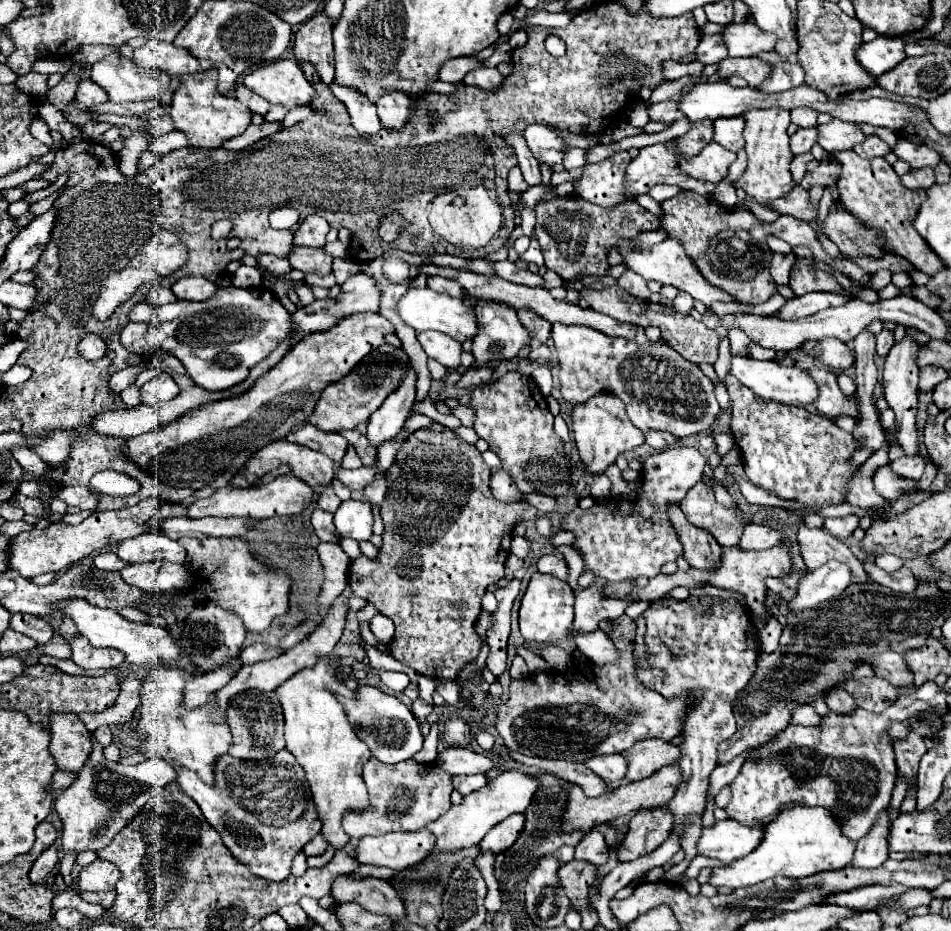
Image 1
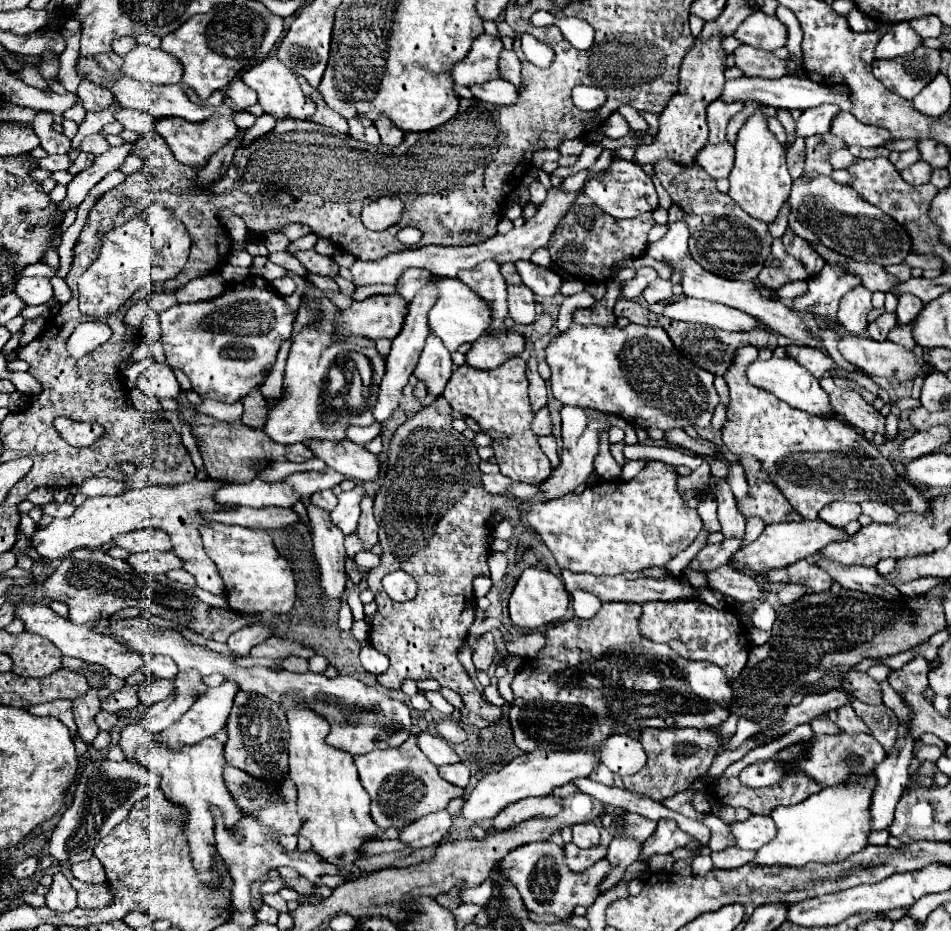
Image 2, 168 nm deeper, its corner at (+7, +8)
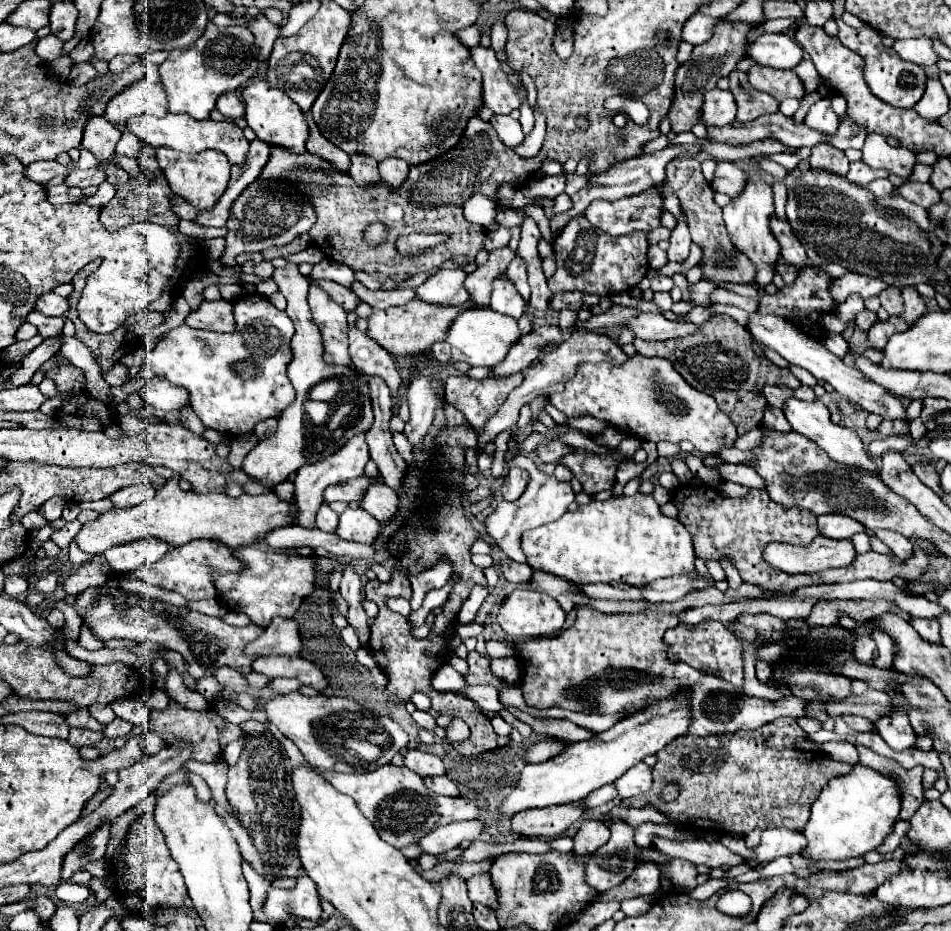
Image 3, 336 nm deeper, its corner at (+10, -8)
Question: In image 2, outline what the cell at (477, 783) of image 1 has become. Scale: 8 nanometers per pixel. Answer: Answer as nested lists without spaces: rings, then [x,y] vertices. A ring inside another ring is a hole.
[[[448,764],[448,766],[440,766],[438,768],[440,776],[460,788],[466,788],[468,780],[470,780],[470,770],[466,764]]]

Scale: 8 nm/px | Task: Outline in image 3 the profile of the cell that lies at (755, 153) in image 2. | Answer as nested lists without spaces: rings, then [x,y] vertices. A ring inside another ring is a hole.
[[[755,168],[749,172],[749,180],[747,180],[743,192],[739,196],[735,196],[723,208],[723,218],[725,218],[729,238],[735,244],[735,248],[741,250],[743,254],[747,254],[749,260],[755,264],[755,268],[757,268],[755,284],[759,284],[759,286],[771,284],[773,274],[775,274],[775,262],[779,256],[779,244],[777,244],[777,240],[769,228],[773,212],[775,212],[773,188],[761,178],[761,174]]]

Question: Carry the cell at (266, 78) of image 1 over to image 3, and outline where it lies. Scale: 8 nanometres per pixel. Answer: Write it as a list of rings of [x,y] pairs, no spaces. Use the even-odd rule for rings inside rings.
[[[253,78],[243,90],[241,90],[243,102],[245,102],[245,120],[249,124],[249,128],[257,134],[257,138],[269,142],[269,144],[277,144],[283,148],[289,148],[291,152],[305,152],[305,142],[309,136],[309,126],[303,118],[301,108],[297,108],[297,104],[293,100],[289,100],[289,96],[285,96],[285,92],[271,88],[267,84],[267,80],[261,78]]]

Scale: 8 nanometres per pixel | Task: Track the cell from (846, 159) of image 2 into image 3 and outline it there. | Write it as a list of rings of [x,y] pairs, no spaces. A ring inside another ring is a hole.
[[[875,180],[873,184],[865,186],[865,190],[873,192],[875,196],[889,196],[889,194],[891,194],[895,188],[893,188],[893,184],[891,184],[889,180]]]

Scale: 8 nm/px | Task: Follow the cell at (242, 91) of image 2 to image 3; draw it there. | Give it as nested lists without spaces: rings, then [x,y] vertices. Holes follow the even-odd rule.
[[[225,92],[225,94],[221,94],[221,98],[217,100],[217,110],[229,120],[245,116],[245,108],[243,108],[243,102],[239,98],[239,92]]]

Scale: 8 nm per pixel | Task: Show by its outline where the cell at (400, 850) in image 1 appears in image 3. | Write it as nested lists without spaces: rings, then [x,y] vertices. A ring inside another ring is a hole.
[[[479,820],[449,824],[445,828],[437,828],[429,832],[429,836],[423,836],[417,842],[417,846],[423,850],[423,854],[445,854],[465,840],[471,840],[471,842],[477,840],[477,836],[481,834],[481,828],[483,824]]]

